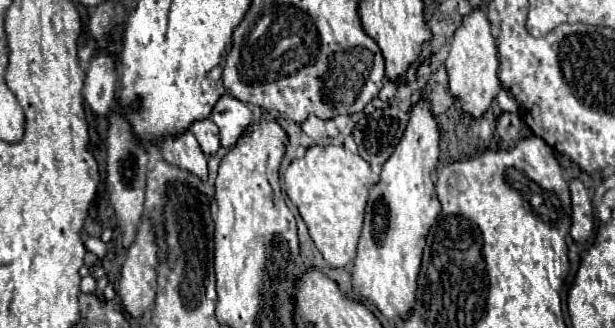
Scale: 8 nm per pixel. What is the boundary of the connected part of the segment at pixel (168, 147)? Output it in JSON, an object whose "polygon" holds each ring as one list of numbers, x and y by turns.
{"polygon":[[185,132,177,136,177,140,165,138,159,144,159,152,165,162,195,174,201,182,207,182,207,156,201,152,193,132]]}

